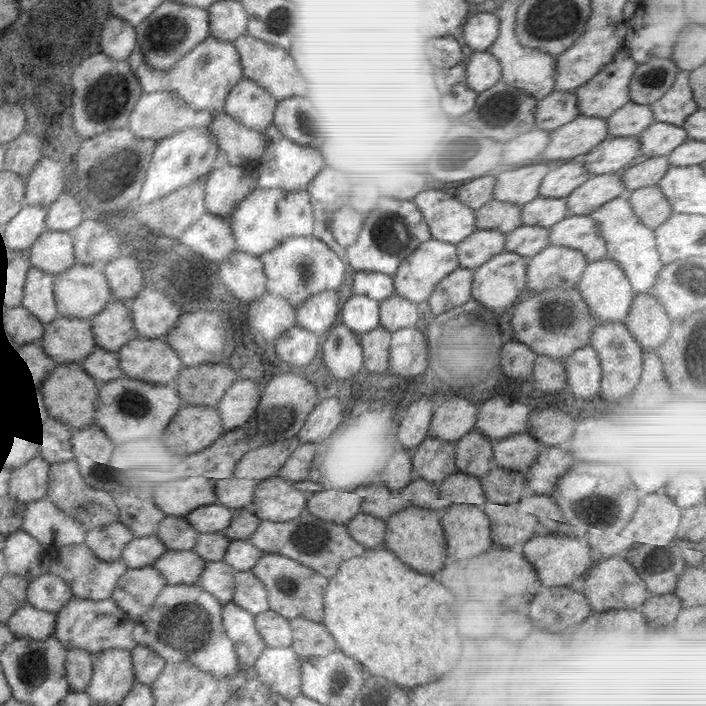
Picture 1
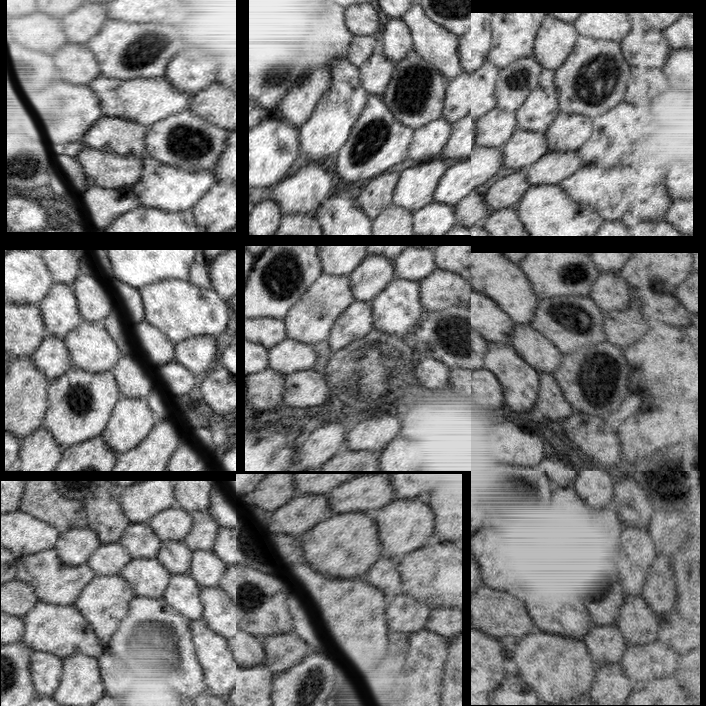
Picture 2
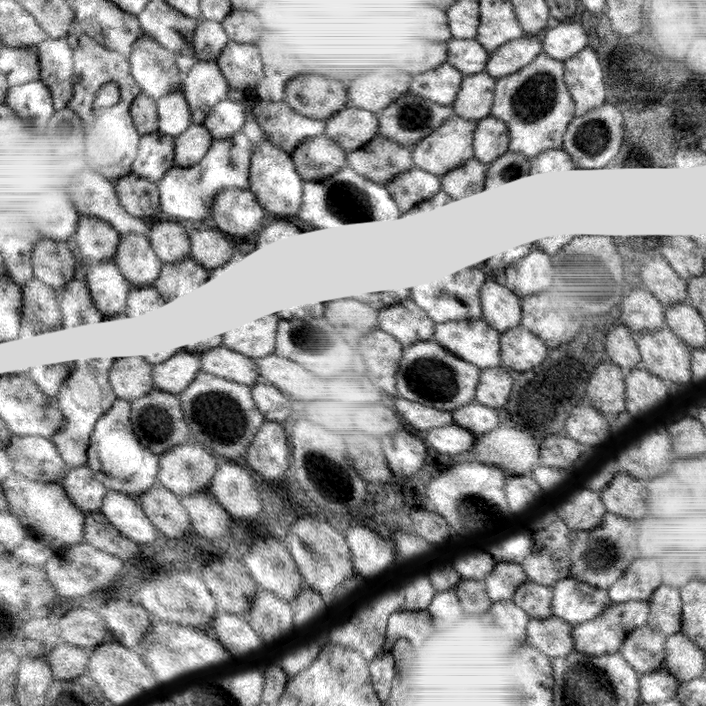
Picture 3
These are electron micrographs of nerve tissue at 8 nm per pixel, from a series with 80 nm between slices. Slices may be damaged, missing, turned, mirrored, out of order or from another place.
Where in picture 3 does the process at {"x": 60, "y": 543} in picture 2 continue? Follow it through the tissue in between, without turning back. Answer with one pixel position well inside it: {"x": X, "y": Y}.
{"x": 578, "y": 601}

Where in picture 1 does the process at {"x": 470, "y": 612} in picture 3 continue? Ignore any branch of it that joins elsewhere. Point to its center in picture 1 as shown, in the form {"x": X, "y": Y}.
{"x": 208, "y": 546}

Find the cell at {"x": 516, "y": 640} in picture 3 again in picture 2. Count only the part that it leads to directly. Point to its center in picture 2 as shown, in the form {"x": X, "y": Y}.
{"x": 146, "y": 578}

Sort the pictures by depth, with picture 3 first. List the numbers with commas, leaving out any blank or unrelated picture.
3, 1, 2

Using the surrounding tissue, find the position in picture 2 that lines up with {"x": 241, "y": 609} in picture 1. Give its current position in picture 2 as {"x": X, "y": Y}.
{"x": 215, "y": 633}

